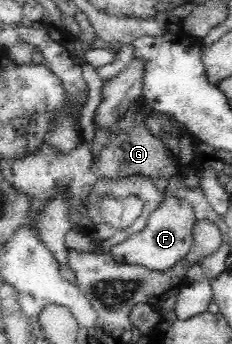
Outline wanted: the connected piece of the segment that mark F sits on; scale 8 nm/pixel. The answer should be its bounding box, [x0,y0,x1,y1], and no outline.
[112,195,195,272]

